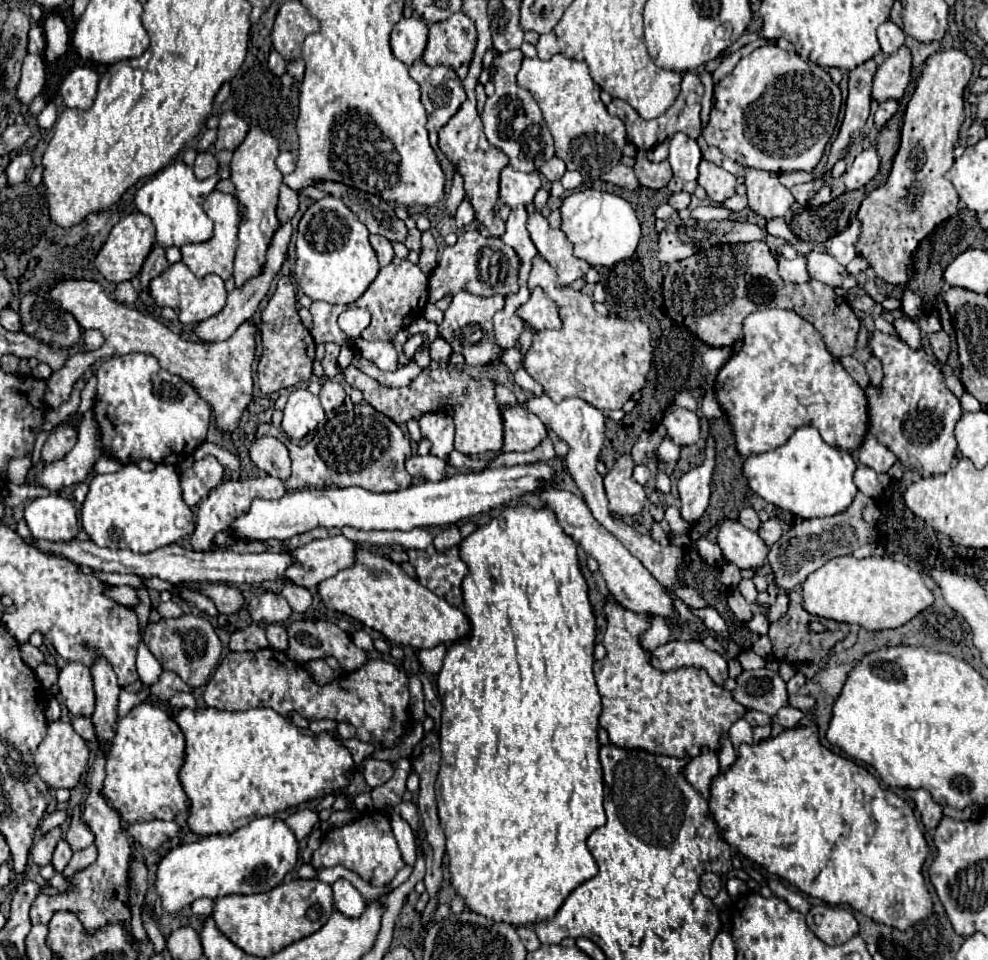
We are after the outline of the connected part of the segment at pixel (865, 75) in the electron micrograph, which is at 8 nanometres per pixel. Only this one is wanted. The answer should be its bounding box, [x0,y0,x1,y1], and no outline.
[826,60,876,170]

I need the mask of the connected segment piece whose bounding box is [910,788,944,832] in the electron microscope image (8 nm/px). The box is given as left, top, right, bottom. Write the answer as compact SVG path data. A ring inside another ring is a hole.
M922 788L920 790L912 790L910 792L910 798L914 800L918 812L922 814L922 822L924 822L926 830L934 832L936 826L938 826L938 822L940 822L940 818L944 816L942 814L942 808L932 800L930 792L928 790L922 790Z

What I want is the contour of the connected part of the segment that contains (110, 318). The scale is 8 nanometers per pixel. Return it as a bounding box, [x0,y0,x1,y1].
[44,280,254,430]

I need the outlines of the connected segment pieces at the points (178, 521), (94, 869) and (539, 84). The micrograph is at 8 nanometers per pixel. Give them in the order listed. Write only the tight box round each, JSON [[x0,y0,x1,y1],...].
[[80,464,194,552],[30,750,132,934],[518,54,626,180]]

